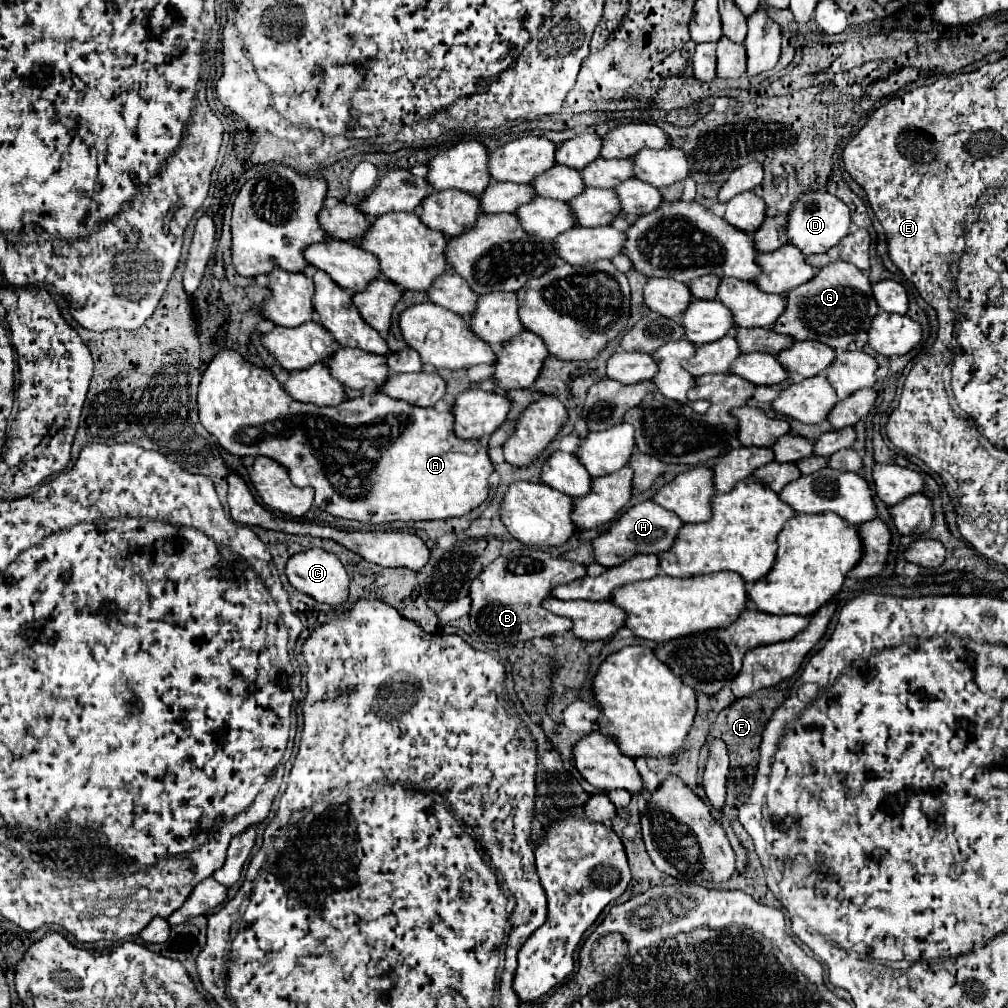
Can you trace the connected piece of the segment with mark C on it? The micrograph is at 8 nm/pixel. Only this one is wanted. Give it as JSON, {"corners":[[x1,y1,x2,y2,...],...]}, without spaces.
{"corners":[[310,548,306,552,292,554,284,566,284,572,296,590,310,594,318,602,324,602,330,606,340,606,348,598,348,582,350,580,348,580,348,574,342,566,342,562,336,558,336,554,330,554,322,548]]}

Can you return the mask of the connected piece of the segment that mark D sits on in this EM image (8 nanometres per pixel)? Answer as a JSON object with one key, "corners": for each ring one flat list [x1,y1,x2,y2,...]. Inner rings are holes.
{"corners":[[806,192,800,200,796,200,790,220,788,220,788,242,798,246,806,256,826,252,834,248,848,232,850,232,850,210,848,206,828,192]]}

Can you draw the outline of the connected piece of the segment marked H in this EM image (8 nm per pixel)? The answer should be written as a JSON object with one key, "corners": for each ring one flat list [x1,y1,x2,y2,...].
{"corners":[[640,502,636,506,632,506,626,514,622,514,606,534,602,534,600,538,596,538,592,542,594,546,594,556,596,556,596,562,602,564,602,566,618,566,622,562,626,562,628,558,632,558,634,554,660,554,660,552,666,552,670,550,670,546,674,544,676,536,678,536,678,530,682,528,682,520,658,506,656,502]]}

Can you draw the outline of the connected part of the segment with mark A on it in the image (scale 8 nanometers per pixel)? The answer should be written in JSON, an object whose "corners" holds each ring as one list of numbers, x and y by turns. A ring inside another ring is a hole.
{"corners":[[222,348,216,352,202,374,198,386,198,418,230,454,258,456,250,472,250,480,266,506,288,516,304,516,312,502,316,502,318,508,334,516,372,524,394,520,438,520,472,512,486,502,490,492,488,478,494,472,494,466,488,448,482,446,480,440,458,438,454,434,452,412,412,406,382,392,362,394,360,398,342,402,334,408,302,404,286,394,284,386,268,368,248,362,232,348]]}

